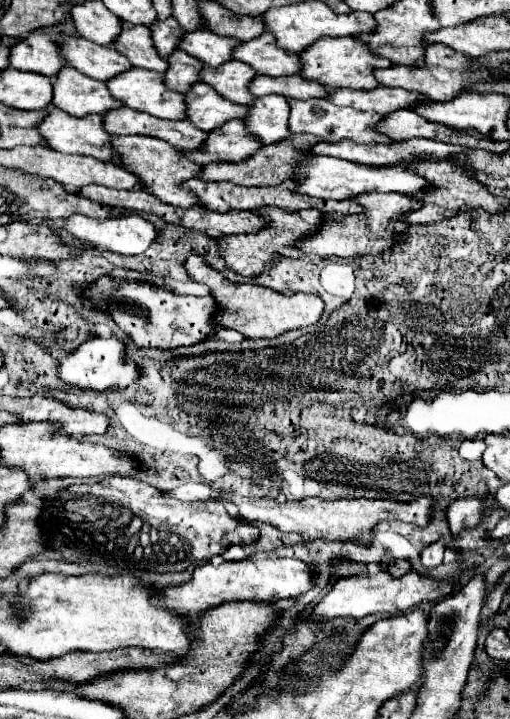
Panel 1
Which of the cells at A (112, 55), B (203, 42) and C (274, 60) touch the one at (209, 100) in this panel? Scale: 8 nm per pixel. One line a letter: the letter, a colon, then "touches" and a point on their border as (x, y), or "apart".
A: apart
B: apart
C: apart

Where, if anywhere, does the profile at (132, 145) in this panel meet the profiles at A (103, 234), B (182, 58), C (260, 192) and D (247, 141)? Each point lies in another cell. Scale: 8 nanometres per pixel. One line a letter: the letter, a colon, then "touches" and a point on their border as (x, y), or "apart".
A: apart
B: apart
C: touches (192, 191)
D: touches (191, 159)

